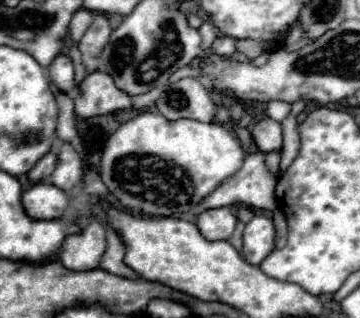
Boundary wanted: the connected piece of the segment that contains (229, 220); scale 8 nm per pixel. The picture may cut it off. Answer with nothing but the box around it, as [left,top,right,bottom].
[197,208,237,240]

